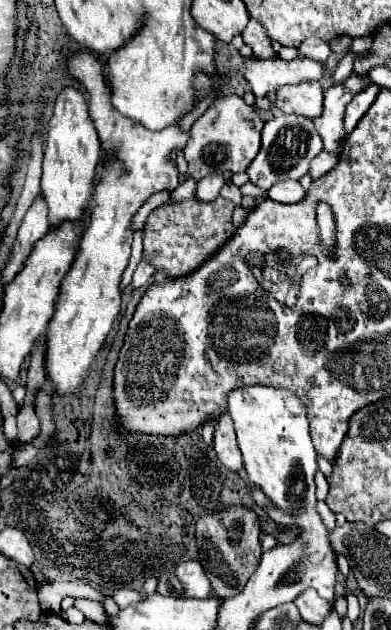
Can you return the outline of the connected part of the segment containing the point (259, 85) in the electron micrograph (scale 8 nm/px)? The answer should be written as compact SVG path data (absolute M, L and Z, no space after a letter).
M280 56L268 60L252 58L242 66L242 76L250 84L254 96L266 96L286 84L322 80L324 74L326 66L308 56L296 56L294 60L284 60Z

